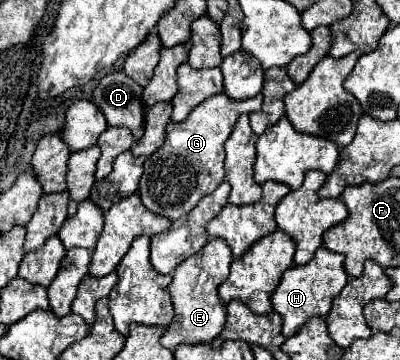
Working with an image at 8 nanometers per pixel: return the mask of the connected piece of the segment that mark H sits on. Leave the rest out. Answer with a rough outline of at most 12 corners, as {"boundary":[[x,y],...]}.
{"boundary":[[319,247],[271,293],[293,337],[325,317],[347,283],[343,255]]}

